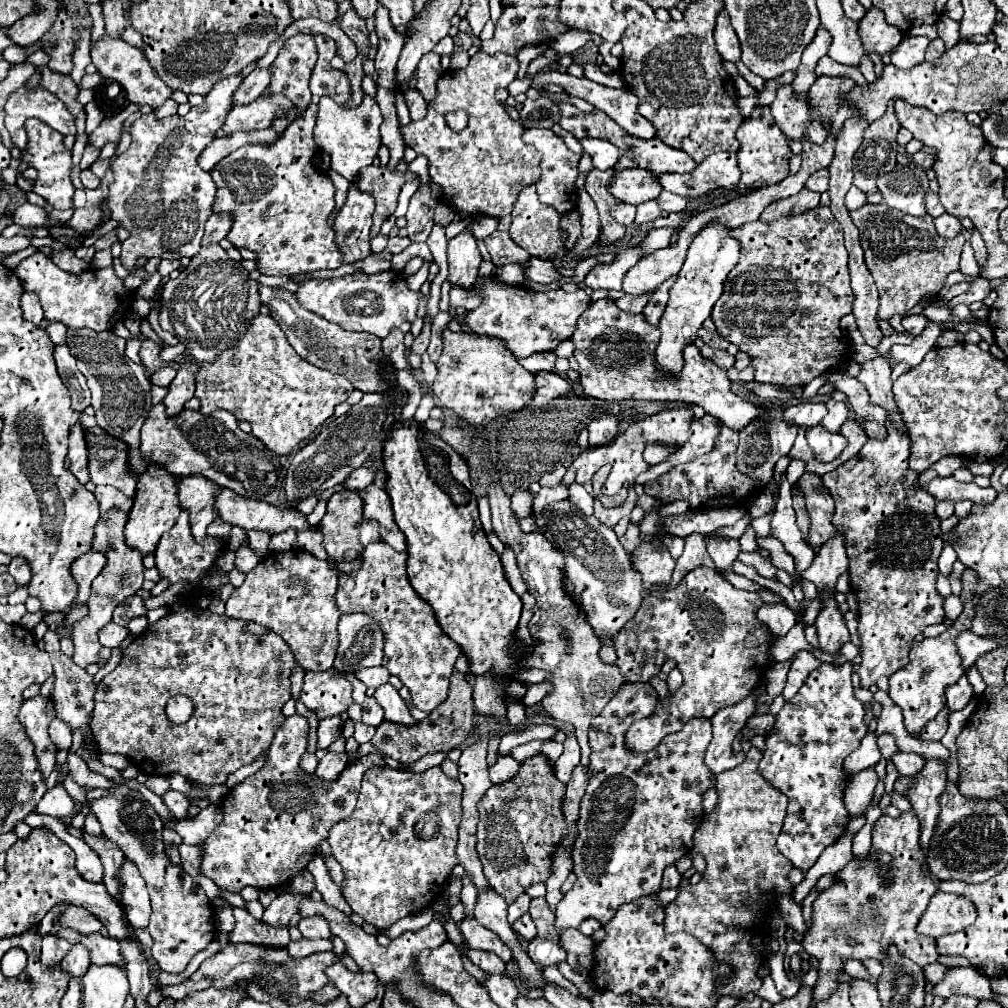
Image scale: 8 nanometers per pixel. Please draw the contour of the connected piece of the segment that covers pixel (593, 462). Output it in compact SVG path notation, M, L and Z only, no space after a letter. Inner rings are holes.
M674 408L674 410L664 410L664 412L658 412L646 420L640 420L636 424L632 424L626 432L622 432L614 444L608 444L608 446L602 446L602 448L590 448L586 452L582 452L576 460L574 460L574 470L576 470L576 482L586 486L586 490L592 494L594 498L594 516L606 524L606 526L616 526L618 520L622 520L624 516L630 516L632 508L636 506L636 500L638 500L638 494L634 492L634 478L642 472L648 470L644 458L642 458L642 452L644 452L644 446L646 442L676 442L676 444L684 444L688 438L690 438L690 424L694 422L694 412L692 408ZM604 464L612 464L612 468L620 468L620 486L626 486L628 488L628 498L622 506L618 508L604 508L596 496L596 492L592 490L592 476L598 468L602 468Z

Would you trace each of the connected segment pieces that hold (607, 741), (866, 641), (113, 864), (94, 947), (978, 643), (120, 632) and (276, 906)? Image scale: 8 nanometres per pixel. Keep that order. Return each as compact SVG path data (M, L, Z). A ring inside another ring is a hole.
M624 682L622 688L612 696L612 700L602 708L602 712L590 724L590 764L588 764L588 788L580 804L578 818L578 838L572 848L576 884L570 892L564 894L566 904L556 906L554 928L558 936L568 928L578 928L582 920L596 918L600 924L608 924L614 912L640 896L658 894L662 872L668 864L674 864L686 856L692 848L692 834L698 828L704 810L702 794L712 784L710 770L704 764L704 752L712 740L712 724L708 718L688 720L686 726L666 736L660 746L648 754L630 754L624 746L624 734L634 720L642 720L654 712L658 702L656 690L646 682Z
M890 416L886 418L886 430L888 436L884 440L868 440L854 458L822 476L824 486L836 502L832 524L846 532L850 588L858 600L858 636L862 654L858 676L862 688L870 688L880 676L890 678L896 670L904 668L908 664L908 652L914 636L922 634L926 626L940 624L944 620L944 598L936 590L938 556L944 548L940 538L940 518L934 512L936 500L924 490L912 488L906 492L902 488L902 484L912 484L918 480L918 474L908 468L910 438L906 432L898 432L898 428L892 426Z
M82 834L84 842L98 852L102 866L104 866L104 886L106 892L110 892L110 896L114 896L114 900L118 900L120 904L120 894L122 894L122 882L118 878L118 870L122 868L124 862L124 852L106 836L90 836L90 834Z
M60 928L56 932L60 938L66 938L70 944L84 944L90 952L90 962L102 966L102 964L118 964L124 966L124 960L118 950L118 942L114 938L104 938L102 934L80 934L72 928Z
M962 632L962 636L958 636L956 640L958 640L958 650L962 656L964 668L972 666L978 656L982 656L982 654L986 654L998 646L998 642L994 638L974 636L972 632Z
M110 622L106 628L102 628L98 632L98 638L100 638L100 644L106 646L106 648L116 648L120 646L120 642L128 636L128 628L124 626L118 626L114 622Z
M280 894L264 911L262 921L270 926L288 926L290 918L298 912L298 904L304 896Z

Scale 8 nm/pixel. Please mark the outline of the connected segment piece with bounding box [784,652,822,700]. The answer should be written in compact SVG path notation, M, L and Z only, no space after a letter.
M798 652L798 656L796 656L796 660L794 660L794 664L792 664L790 672L788 672L788 682L786 682L786 690L784 690L786 700L790 700L800 690L800 686L808 678L808 674L812 670L816 670L820 664L822 662L816 660L810 652Z

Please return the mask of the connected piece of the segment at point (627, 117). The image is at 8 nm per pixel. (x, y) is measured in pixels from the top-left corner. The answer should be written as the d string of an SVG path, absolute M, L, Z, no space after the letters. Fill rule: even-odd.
M546 70L546 72L538 72L536 76L532 76L532 84L530 88L536 88L536 90L542 90L546 84L558 84L564 88L564 92L568 92L570 96L578 96L586 102L590 102L594 108L598 110L604 110L618 126L622 126L630 136L636 136L636 138L642 138L642 140L650 140L656 136L654 132L654 126L644 118L640 116L638 112L638 96L634 96L628 88L608 88L608 86L602 86L602 84L596 84L588 78L574 78L570 74L562 74L558 70Z

